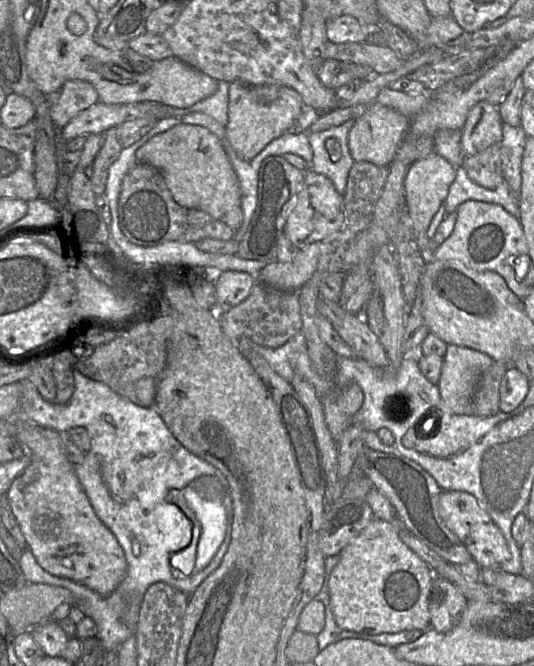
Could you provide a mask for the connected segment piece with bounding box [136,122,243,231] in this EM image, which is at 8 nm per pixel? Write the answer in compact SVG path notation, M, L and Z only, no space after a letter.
M180 123L153 136L136 152L136 162L149 164L163 175L177 204L207 213L234 231L243 221L238 177L219 138L209 129Z

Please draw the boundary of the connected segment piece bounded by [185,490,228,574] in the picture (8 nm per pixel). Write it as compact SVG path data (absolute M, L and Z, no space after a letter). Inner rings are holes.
M223 490L221 493L217 493L215 491L213 494L213 500L210 498L204 498L203 500L200 500L195 495L192 495L191 497L191 504L195 509L195 514L197 515L196 519L200 523L201 536L197 547L194 568L190 573L189 571L185 570L186 574L195 574L203 570L211 562L225 538L228 522L227 509L224 505L225 495L226 490Z

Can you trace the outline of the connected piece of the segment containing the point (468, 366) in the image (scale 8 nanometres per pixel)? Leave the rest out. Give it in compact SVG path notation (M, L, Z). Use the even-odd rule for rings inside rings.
M449 344L437 385L443 411L454 415L473 415L472 399L477 381L493 362L482 352Z

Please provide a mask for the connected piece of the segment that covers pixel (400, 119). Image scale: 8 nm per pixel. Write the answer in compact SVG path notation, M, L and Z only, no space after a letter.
M376 101L372 102L350 129L349 149L352 158L355 162L370 162L376 166L390 165L410 125L409 117Z

